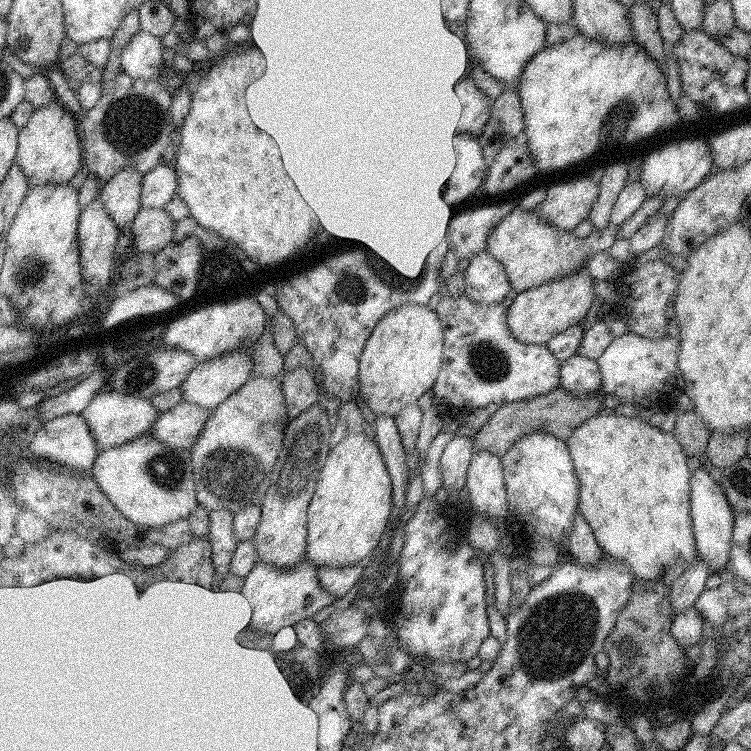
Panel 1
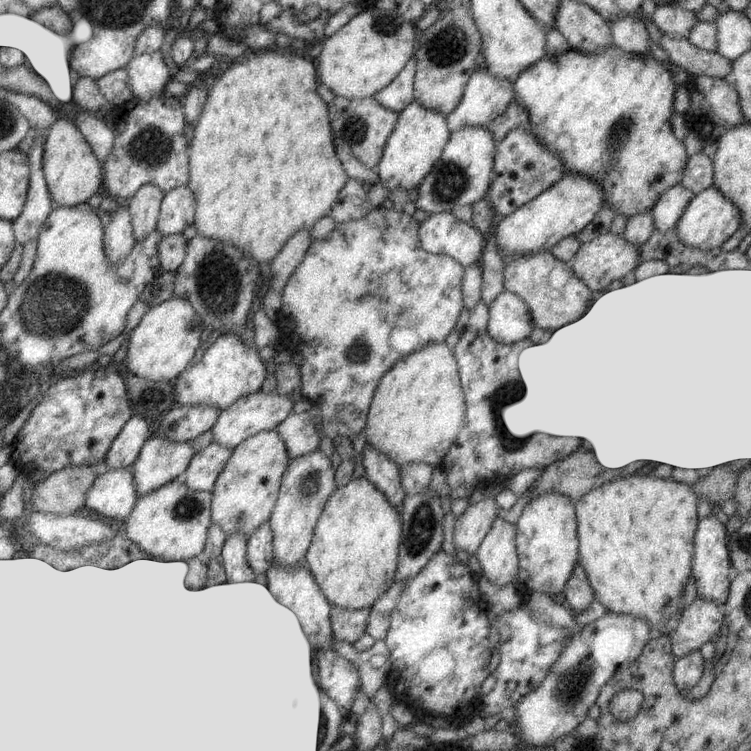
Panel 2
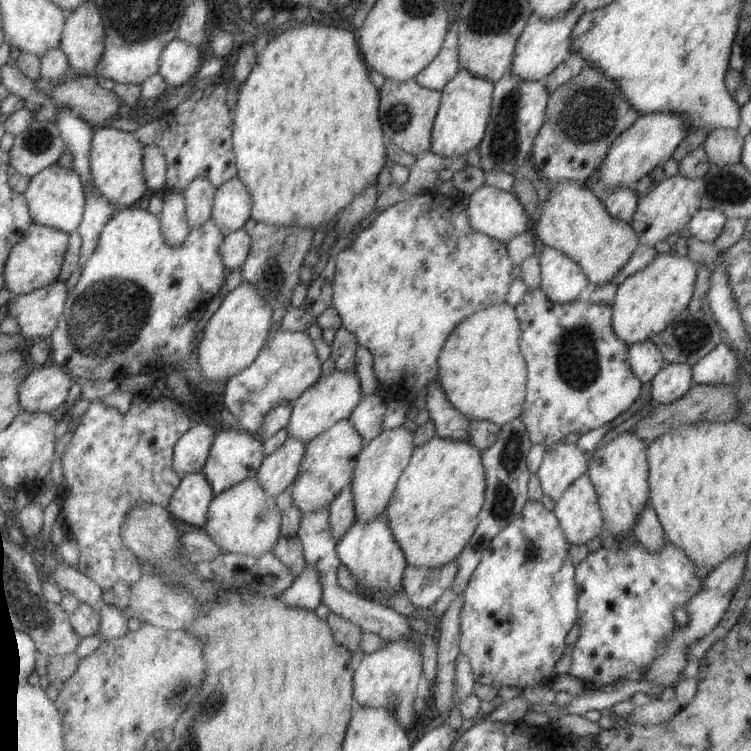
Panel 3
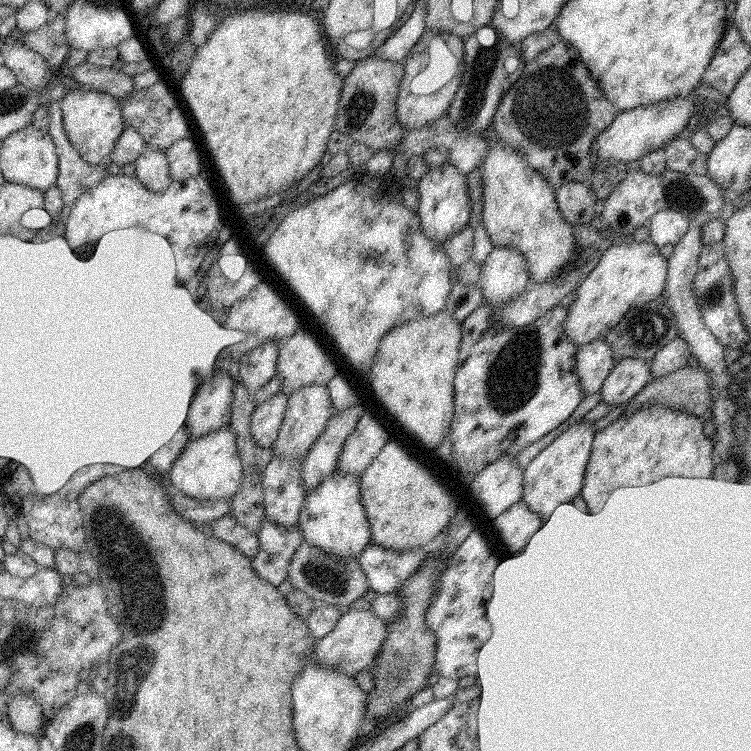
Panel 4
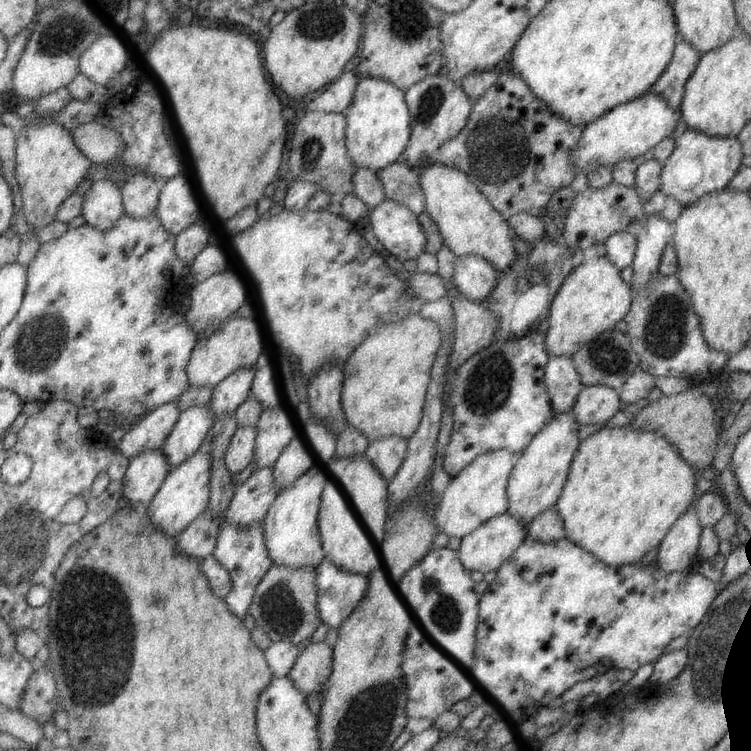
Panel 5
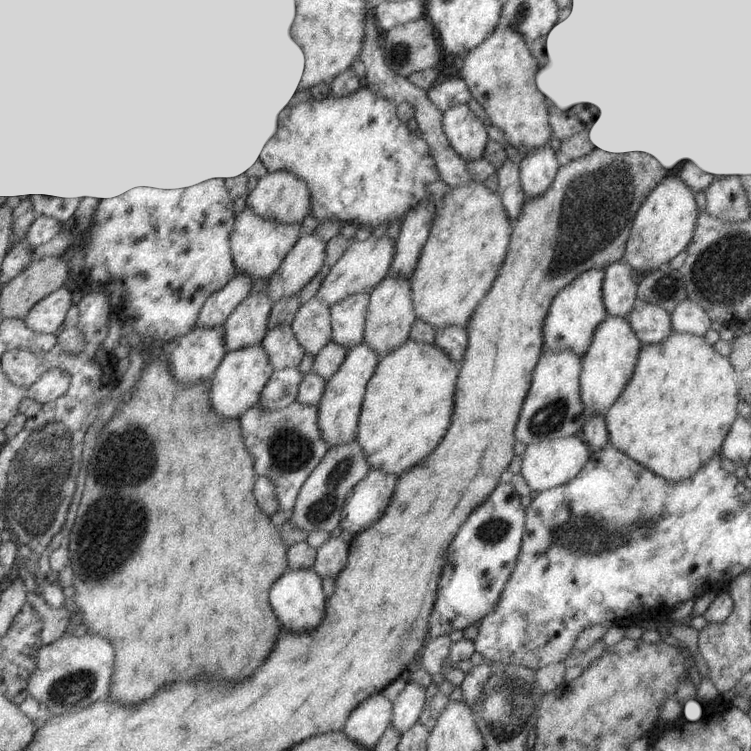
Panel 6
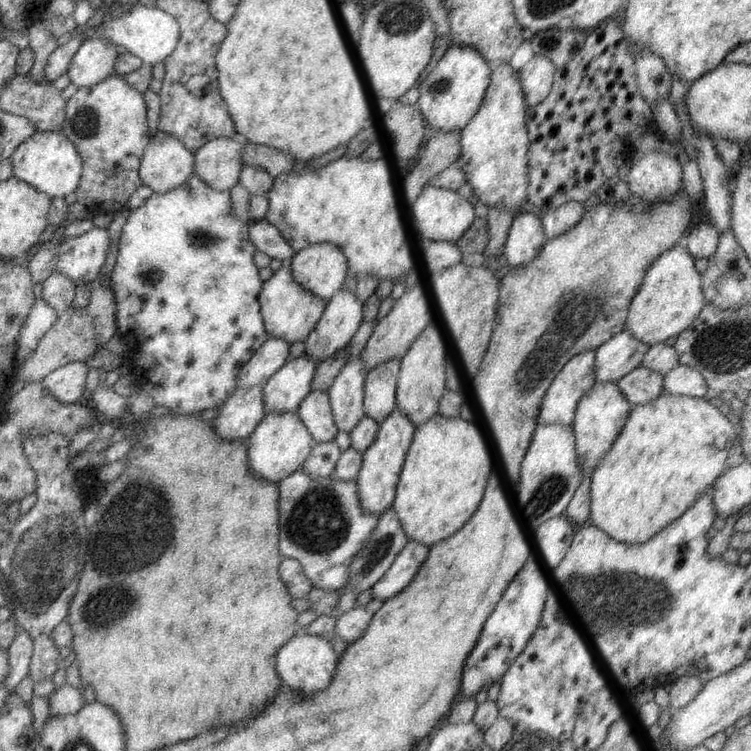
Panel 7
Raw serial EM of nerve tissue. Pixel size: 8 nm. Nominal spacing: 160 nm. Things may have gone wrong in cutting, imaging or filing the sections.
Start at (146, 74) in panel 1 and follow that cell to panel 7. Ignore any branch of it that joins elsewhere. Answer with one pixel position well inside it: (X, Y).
(146, 32)

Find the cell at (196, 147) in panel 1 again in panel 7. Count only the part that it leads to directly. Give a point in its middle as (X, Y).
(297, 70)

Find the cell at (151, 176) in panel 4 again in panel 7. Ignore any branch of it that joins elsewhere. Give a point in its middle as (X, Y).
(167, 163)

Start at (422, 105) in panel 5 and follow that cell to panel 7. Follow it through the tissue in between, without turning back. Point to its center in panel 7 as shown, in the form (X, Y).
(537, 75)

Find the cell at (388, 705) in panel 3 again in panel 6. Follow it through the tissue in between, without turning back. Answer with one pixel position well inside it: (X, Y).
(331, 557)

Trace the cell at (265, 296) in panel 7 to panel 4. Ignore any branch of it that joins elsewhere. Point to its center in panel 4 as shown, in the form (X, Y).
(273, 309)

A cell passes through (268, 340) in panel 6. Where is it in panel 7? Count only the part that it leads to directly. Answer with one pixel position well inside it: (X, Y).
(315, 413)

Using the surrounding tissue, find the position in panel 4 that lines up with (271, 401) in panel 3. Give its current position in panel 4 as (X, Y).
(252, 360)

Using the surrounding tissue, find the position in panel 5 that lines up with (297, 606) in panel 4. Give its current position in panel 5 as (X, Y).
(265, 652)

